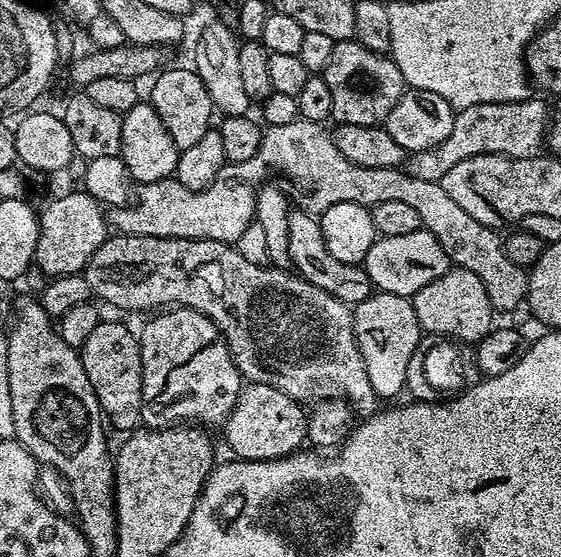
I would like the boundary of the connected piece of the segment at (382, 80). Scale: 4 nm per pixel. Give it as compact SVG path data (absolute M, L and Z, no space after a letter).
M354 39L336 42L322 76L326 79L326 87L330 87L334 102L332 117L341 125L383 126L390 111L394 111L394 103L398 103L406 91L402 71L398 71L391 56L370 51Z

